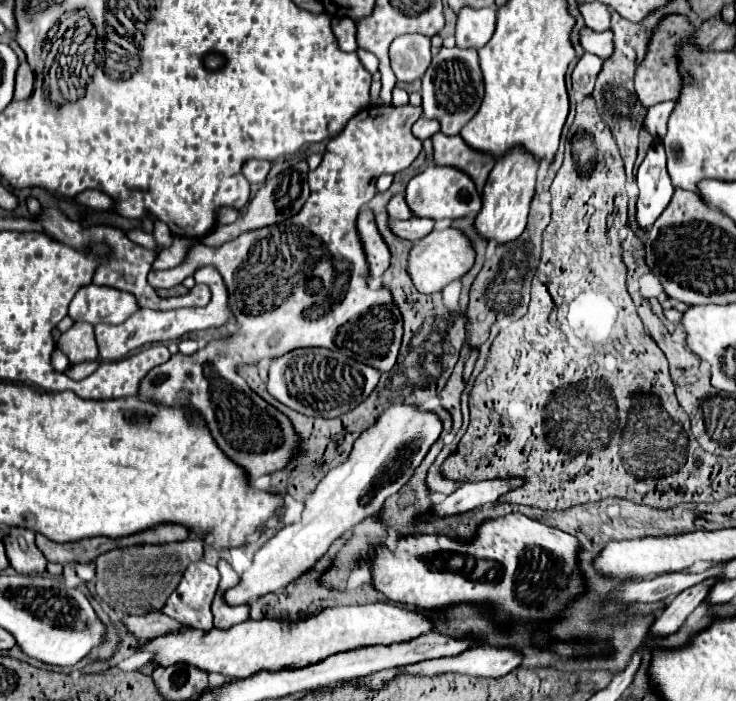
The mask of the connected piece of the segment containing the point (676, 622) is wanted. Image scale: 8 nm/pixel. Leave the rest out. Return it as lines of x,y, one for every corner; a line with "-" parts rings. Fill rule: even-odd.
714,576
714,578
702,580
702,582
686,588
684,592
680,592
680,594
668,604
668,608
660,614
660,618
656,618
656,622
652,624
650,634
654,634
654,636
666,636
666,634
676,632
676,630
684,624
684,620
688,618
688,614
708,596
710,588
712,588
714,584
718,584
718,582
720,582
720,578

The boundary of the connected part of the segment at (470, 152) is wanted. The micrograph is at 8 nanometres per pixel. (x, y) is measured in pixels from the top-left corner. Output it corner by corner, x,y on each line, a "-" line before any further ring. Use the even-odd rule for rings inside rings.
436,132
432,136
432,142
434,142
434,164
456,166
460,170
466,170
466,174
476,182
476,188
482,194
484,182
496,158
490,152
474,150
460,136
446,136
442,132

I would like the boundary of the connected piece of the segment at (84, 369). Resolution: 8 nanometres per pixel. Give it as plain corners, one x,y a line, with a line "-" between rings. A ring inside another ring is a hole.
99,359
94,361
72,364
66,370
66,374
73,380
80,381
91,375
99,366

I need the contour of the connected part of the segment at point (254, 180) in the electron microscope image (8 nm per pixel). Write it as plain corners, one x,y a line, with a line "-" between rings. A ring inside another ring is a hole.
252,160
252,162
246,162
242,167
242,173
250,184
259,184
266,180
268,172
270,172
270,162
264,162
264,160

